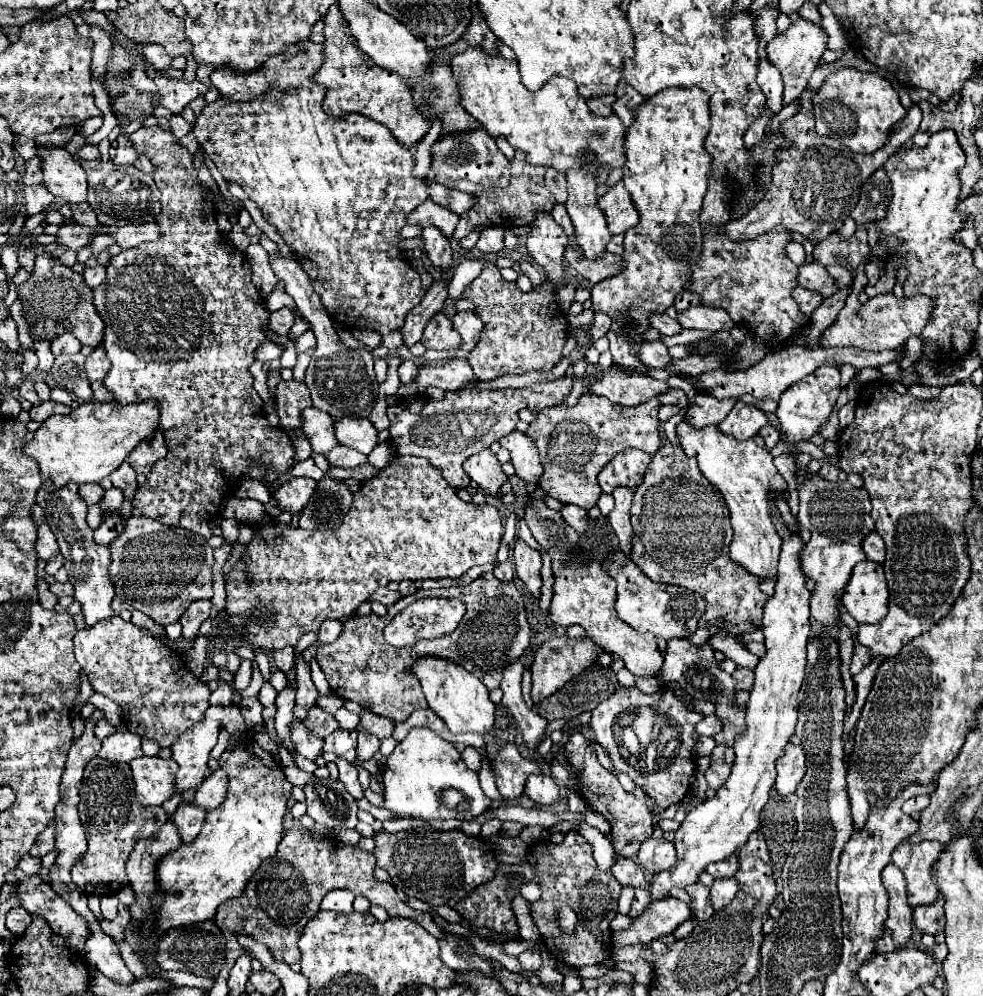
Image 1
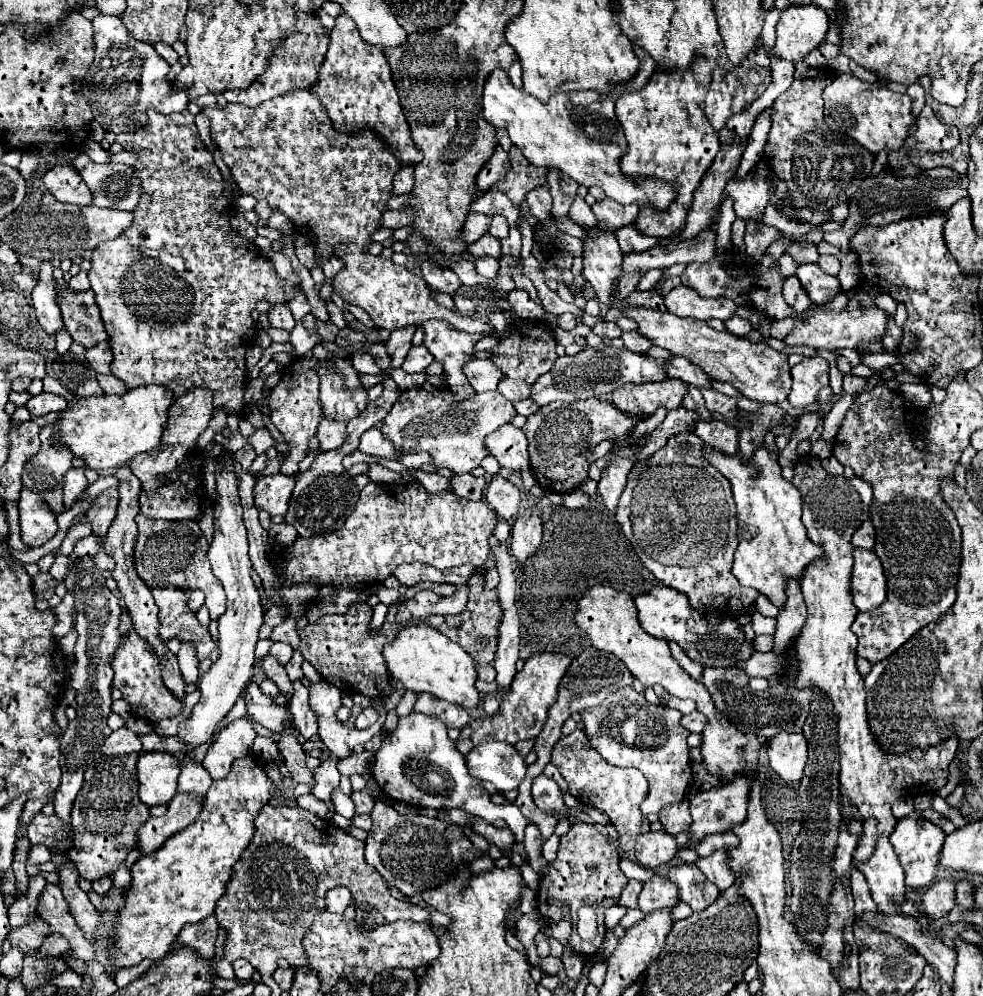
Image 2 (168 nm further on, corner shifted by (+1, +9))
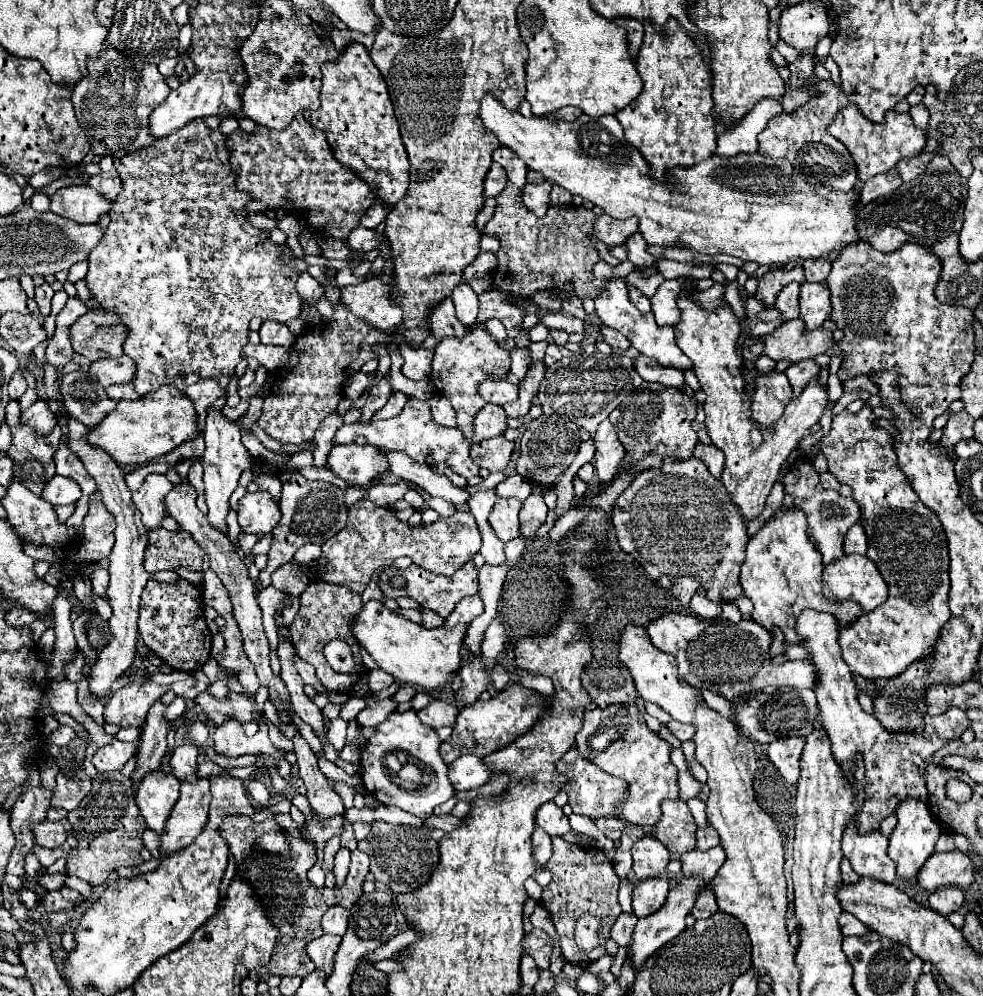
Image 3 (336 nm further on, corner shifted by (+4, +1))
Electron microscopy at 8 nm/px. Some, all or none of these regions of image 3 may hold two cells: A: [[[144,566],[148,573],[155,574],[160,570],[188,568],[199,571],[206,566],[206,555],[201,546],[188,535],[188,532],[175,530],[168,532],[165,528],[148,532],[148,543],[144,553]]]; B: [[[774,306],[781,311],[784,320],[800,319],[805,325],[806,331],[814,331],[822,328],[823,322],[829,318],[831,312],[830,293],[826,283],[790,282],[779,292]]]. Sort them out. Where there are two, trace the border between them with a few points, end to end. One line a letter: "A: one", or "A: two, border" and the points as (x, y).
A: one
B: two, border (802, 283), (798, 296), (798, 318)

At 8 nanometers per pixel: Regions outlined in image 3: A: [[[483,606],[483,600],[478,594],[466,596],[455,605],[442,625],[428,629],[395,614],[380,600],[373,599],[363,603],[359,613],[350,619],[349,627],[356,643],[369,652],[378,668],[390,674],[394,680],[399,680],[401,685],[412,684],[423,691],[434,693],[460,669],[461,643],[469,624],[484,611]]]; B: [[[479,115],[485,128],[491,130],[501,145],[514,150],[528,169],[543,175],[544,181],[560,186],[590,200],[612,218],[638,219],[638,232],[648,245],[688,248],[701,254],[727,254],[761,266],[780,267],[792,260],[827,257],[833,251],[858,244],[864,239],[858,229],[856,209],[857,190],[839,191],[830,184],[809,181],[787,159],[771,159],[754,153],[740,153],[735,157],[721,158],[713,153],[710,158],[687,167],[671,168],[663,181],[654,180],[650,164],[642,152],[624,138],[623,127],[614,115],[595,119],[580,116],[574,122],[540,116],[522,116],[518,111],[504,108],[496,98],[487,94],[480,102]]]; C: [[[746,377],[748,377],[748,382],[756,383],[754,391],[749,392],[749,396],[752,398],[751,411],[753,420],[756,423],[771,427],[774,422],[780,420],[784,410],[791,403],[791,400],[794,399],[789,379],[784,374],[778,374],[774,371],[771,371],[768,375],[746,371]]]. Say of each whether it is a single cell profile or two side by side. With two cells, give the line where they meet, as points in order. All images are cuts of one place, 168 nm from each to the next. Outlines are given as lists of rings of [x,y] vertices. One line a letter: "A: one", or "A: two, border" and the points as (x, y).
A: one
B: one
C: one

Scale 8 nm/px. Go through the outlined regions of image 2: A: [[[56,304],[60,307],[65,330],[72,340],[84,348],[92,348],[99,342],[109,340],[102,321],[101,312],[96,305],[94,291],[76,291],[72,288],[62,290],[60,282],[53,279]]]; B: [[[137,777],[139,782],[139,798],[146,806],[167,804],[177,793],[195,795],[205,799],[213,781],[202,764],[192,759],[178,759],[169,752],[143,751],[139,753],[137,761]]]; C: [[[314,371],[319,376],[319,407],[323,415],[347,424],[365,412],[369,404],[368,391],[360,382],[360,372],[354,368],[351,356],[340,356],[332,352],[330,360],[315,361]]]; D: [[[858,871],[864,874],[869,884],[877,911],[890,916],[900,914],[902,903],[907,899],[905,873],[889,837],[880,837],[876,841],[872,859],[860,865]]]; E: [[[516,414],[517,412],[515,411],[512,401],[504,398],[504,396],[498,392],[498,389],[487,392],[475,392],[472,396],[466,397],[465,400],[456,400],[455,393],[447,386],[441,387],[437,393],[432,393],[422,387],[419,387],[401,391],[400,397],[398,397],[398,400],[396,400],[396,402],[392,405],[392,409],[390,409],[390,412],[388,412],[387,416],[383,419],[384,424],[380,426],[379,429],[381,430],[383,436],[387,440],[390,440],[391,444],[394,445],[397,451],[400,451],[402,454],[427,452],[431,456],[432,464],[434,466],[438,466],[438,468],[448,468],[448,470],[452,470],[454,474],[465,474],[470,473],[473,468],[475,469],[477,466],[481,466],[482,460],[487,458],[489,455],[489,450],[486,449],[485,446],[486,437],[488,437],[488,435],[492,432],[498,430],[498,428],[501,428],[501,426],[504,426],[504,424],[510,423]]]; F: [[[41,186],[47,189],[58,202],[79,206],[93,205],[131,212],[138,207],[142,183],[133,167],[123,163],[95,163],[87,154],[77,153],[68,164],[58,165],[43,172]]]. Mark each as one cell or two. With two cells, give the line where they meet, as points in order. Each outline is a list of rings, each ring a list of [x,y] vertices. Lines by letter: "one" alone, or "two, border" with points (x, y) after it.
A: one
B: two, border (181, 759), (179, 761), (180, 773), (176, 780), (177, 792)
C: one
D: one
E: one
F: two, border (69, 162), (91, 191), (94, 203)

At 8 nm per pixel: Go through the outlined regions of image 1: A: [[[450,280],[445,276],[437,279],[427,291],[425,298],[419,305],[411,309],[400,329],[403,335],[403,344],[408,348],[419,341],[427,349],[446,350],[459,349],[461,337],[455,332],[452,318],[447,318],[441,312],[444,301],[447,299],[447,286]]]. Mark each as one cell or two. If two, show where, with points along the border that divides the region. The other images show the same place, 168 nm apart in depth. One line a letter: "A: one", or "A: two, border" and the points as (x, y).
A: two, border (440, 312), (437, 312), (426, 323), (420, 340)

